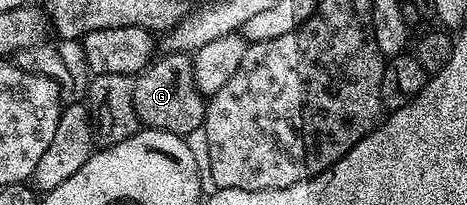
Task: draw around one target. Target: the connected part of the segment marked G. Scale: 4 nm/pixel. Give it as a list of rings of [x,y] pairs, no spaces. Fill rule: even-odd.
[[[171,51],[157,56],[134,81],[134,107],[140,117],[141,126],[149,129],[161,129],[179,137],[187,138],[201,128],[204,123],[206,98],[196,90],[192,58],[188,53]]]

